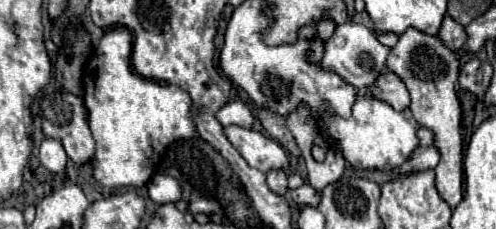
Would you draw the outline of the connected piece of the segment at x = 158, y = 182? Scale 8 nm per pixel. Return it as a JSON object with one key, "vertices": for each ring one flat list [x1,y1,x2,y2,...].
{"vertices":[[157,173,147,183,147,187,149,187,149,199,159,203,159,205,175,203,181,197,181,185,173,177,163,175,163,173]]}

